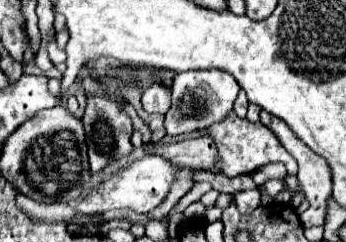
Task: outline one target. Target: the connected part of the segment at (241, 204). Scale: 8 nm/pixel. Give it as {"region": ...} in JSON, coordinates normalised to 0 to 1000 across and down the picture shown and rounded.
{"region":[[[725,781],[725,789],[691,789],[673,806],[673,847],[685,847],[685,864],[697,880],[720,880],[731,864],[749,855],[749,789]]]}

